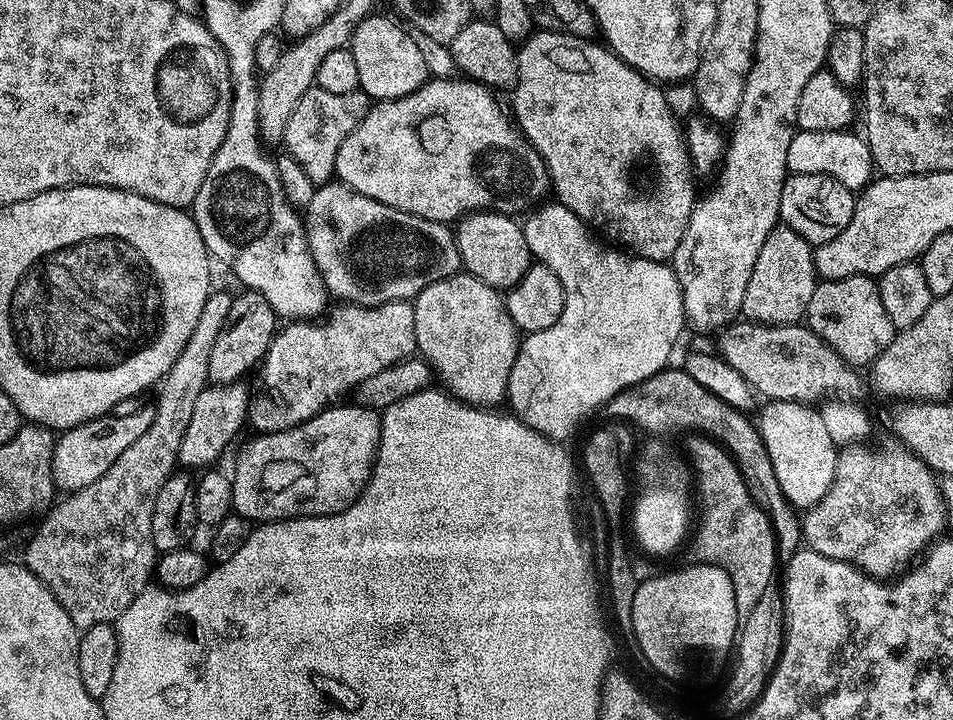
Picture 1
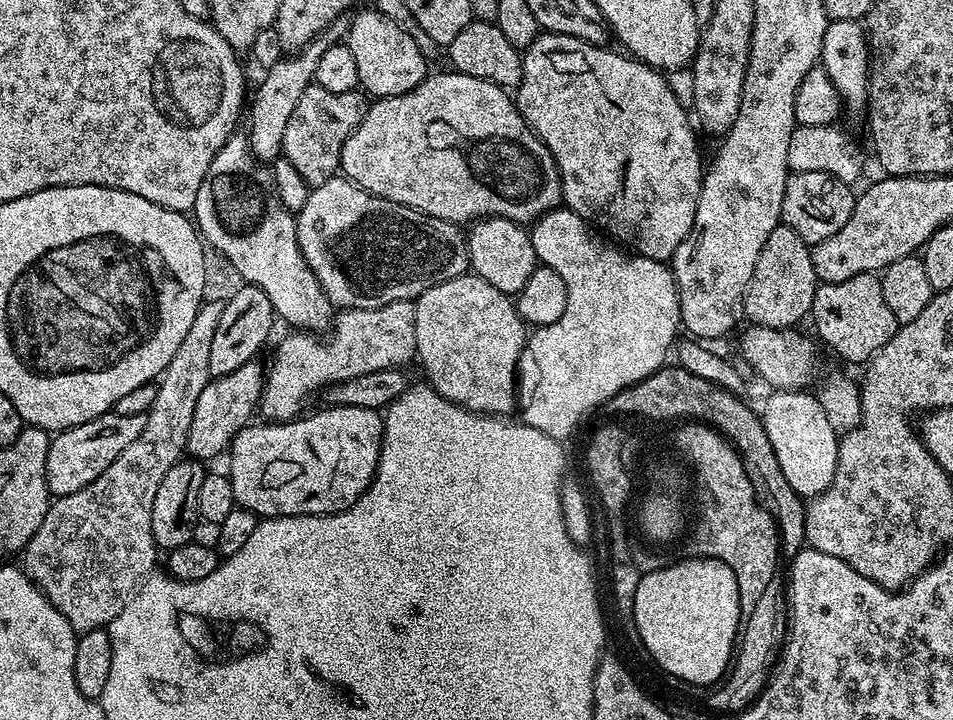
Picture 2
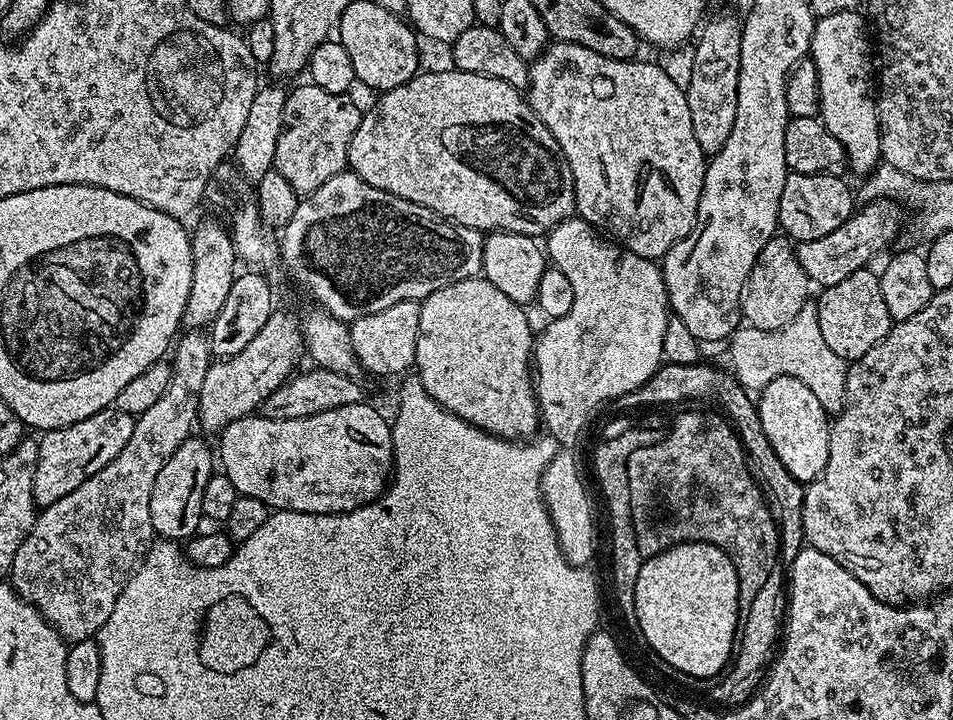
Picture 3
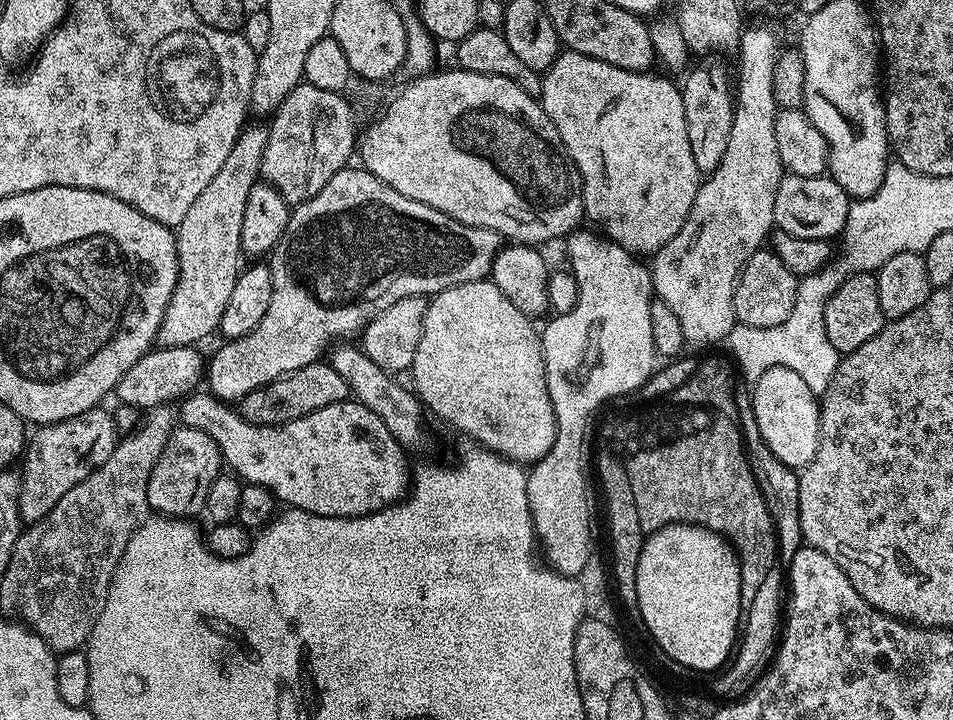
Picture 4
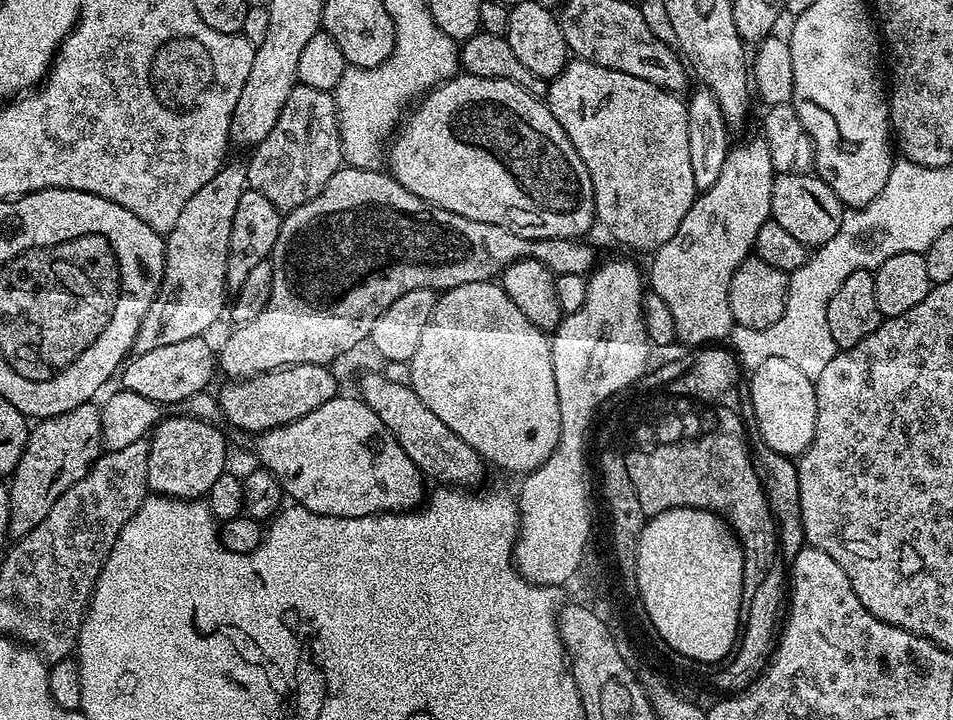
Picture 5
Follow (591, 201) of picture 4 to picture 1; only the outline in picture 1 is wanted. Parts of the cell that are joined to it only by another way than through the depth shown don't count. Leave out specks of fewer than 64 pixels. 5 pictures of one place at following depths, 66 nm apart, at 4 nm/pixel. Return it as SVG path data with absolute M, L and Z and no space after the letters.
M536 30L519 45L516 53L518 78L516 79L516 87L510 92L513 112L511 115L514 117L515 127L519 129L525 141L535 148L536 153L543 160L544 167L548 170L550 188L552 184L553 190L556 191L555 199L559 204L569 208L578 219L591 226L597 233L605 232L609 236L609 238L607 237L609 241L623 246L629 253L647 260L671 261L672 256L678 250L678 242L682 242L682 234L686 234L686 226L692 217L692 209L698 203L696 188L692 185L694 169L688 159L686 140L682 135L681 125L680 128L676 125L679 124L677 117L673 116L670 106L666 106L663 87L657 86L640 72L633 71L628 64L619 60L603 43L591 44L591 42L591 39L582 36Z

